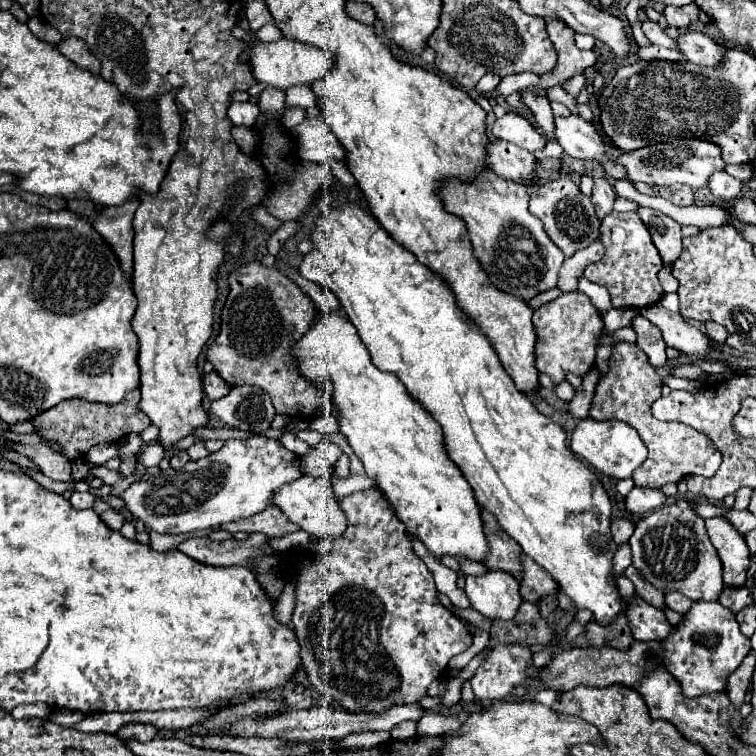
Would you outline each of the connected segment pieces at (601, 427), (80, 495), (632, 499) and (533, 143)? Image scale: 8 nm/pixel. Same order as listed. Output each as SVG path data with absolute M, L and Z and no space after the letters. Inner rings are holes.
M585 418L577 424L571 436L571 450L585 458L591 466L611 478L629 478L637 466L641 466L647 458L647 448L639 434L625 422L619 420L605 420L597 422L593 418Z
M73 492L69 502L75 506L75 508L91 508L95 498L91 496L91 492Z
M633 488L627 498L627 510L633 514L647 514L655 510L665 502L665 494L660 489Z
M507 112L503 118L495 120L491 132L495 138L507 140L529 152L537 152L547 144L545 136L539 134L537 128L523 114L517 112Z

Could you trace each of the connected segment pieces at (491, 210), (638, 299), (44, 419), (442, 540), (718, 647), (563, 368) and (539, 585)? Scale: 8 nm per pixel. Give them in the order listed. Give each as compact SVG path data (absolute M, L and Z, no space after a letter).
M487 170L483 176L479 174L471 184L449 180L441 188L441 198L445 200L445 208L449 212L465 220L475 256L499 290L521 296L525 302L529 302L535 294L557 286L565 256L549 240L543 224L529 212L531 198L525 186L505 182Z
M611 212L601 222L601 240L605 246L605 256L599 262L595 262L593 266L587 266L583 276L595 284L603 284L609 290L611 302L615 308L637 308L639 310L639 308L647 308L647 306L659 302L663 296L663 288L657 280L657 272L663 268L663 260L657 254L657 248L651 242L651 234L649 234L647 226L641 222L641 218L635 212L625 212L625 214Z
M131 390L119 404L95 404L95 402L81 402L81 400L65 400L37 418L33 418L33 424L41 428L41 436L47 440L55 440L61 444L63 454L69 460L85 458L87 450L101 442L117 442L119 438L145 430L151 420L139 410L139 390Z
M321 312L315 328L303 334L293 354L299 360L299 372L309 380L323 384L331 404L341 410L341 434L347 436L357 458L363 462L367 476L377 482L381 492L395 508L397 518L405 522L407 530L417 536L439 562L443 556L463 556L467 560L485 562L489 554L489 540L483 534L481 508L469 482L445 450L441 426L435 422L429 410L425 410L425 406L421 406L421 402L407 392L393 372L383 372L371 362L371 354L363 346L355 326L343 314Z
M695 602L663 646L665 668L681 682L683 694L689 698L725 690L727 676L749 654L749 638L739 630L737 614L719 602Z
M579 290L561 294L559 298L539 306L533 314L535 330L539 334L535 356L537 370L551 376L553 382L565 382L565 372L585 376L595 366L595 348L603 332L603 316L593 306L591 298Z
M525 556L525 574L521 580L521 596L527 602L537 604L543 598L543 594L557 596L557 584L551 580L551 576L543 568L539 568L531 558Z

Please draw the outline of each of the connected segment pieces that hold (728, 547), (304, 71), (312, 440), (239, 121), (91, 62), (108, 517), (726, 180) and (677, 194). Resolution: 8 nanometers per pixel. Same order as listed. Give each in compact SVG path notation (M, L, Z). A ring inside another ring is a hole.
M709 518L707 530L713 546L719 552L723 562L723 582L727 588L741 588L745 586L747 568L751 562L749 546L745 544L743 536L725 520L725 518Z
M287 38L279 42L269 42L269 44L257 42L253 50L249 52L249 56L251 56L255 80L279 90L287 90L291 86L301 86L301 84L313 86L319 78L323 78L333 68L333 58L325 50L297 42L297 40L287 40Z
M307 428L307 430L301 430L301 432L297 432L297 437L307 442L309 446L314 446L323 440L325 437L315 430L311 430L311 428Z
M234 102L227 108L227 116L235 126L253 126L259 116L259 108L255 102Z
M63 38L57 46L57 50L61 54L65 54L71 62L75 62L77 66L81 68L87 68L89 72L95 72L99 74L99 62L97 58L89 52L89 46L83 42L83 40L77 40L77 38Z
M107 510L107 512L103 512L101 514L101 520L111 528L111 530L119 530L121 526L123 526L123 522L125 522L125 518L117 512L117 510Z
M721 172L721 174L713 174L711 182L709 182L709 190L713 192L713 196L717 200L723 200L723 202L733 202L737 198L741 198L741 192L743 192L743 184L729 176L727 172Z
M637 182L635 188L643 194L649 194L649 196L661 196L677 206L691 206L695 204L695 196L693 196L693 190L689 186L647 186L643 182Z

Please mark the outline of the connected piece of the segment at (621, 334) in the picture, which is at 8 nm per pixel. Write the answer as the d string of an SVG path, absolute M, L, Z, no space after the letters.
M629 326L629 328L617 330L617 332L611 334L611 336L605 336L605 334L603 334L603 338L601 338L599 344L605 344L605 342L635 342L635 338L637 338L637 334L635 334L633 326Z

